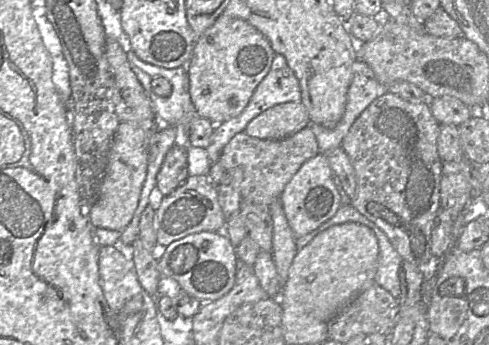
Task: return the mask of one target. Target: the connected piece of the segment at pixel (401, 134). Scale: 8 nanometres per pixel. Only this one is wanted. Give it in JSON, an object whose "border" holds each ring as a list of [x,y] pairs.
{"border":[[[387,92],[375,99],[357,117],[341,144],[356,175],[356,192],[351,199],[351,205],[385,233],[403,262],[411,262],[418,267],[429,265],[431,232],[440,209],[443,163],[437,149],[440,125],[431,112],[427,98],[423,102],[410,102]]]}

